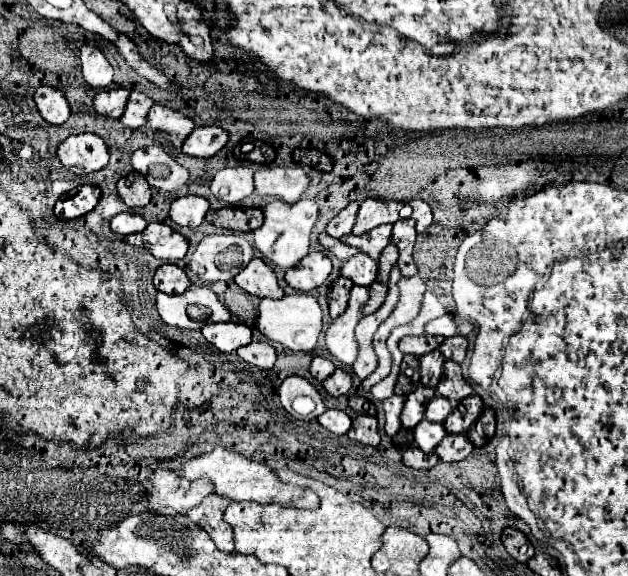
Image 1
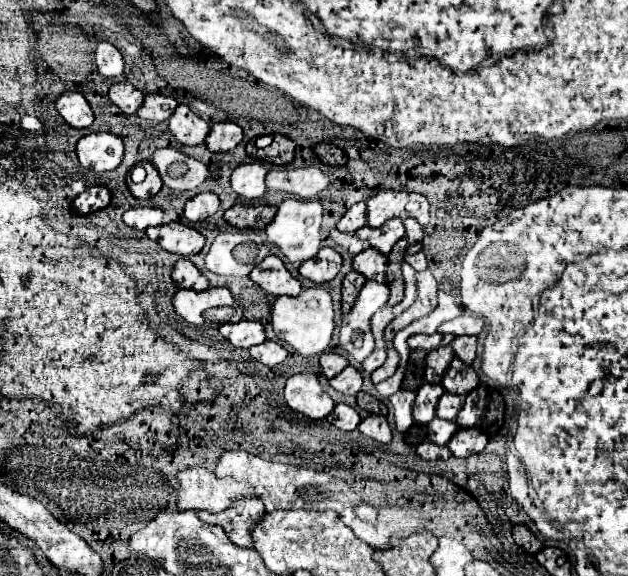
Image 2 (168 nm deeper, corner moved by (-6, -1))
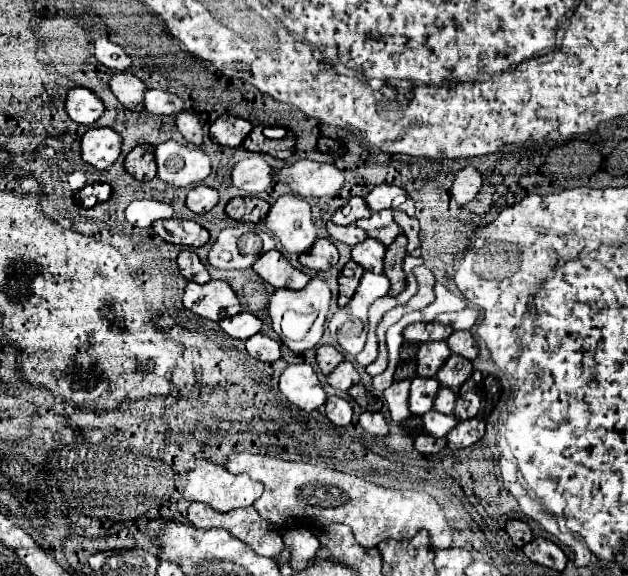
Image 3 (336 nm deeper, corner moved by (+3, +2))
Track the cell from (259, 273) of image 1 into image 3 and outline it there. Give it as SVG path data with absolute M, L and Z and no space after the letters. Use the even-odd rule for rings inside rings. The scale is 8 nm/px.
M272 249L268 253L264 253L260 259L256 259L254 267L258 277L262 277L266 283L270 283L272 287L284 287L284 289L302 289L306 287L306 283L310 281L310 277L298 269L294 269L286 257Z

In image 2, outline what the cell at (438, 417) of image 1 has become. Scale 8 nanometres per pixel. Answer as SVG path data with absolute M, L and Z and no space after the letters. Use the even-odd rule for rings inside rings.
M445 392L437 404L437 416L439 418L445 418L445 420L455 420L455 416L459 414L463 402L461 402L461 396L457 394L449 394Z

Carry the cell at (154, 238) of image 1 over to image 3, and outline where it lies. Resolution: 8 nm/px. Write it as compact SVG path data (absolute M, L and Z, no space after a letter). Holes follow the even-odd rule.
M184 219L156 221L152 225L152 229L164 241L174 243L174 245L182 245L182 247L192 247L192 249L206 245L206 241L210 237L204 227L200 227L194 221L184 221Z

